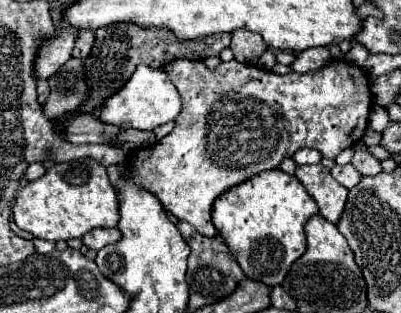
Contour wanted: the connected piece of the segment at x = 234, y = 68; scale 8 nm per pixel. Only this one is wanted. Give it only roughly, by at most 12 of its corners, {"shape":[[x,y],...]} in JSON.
{"shape":[[363,68],[163,70],[183,110],[131,180],[217,236],[225,190],[367,130]]}

